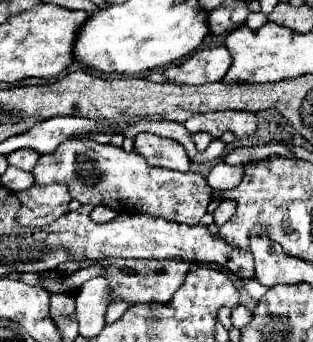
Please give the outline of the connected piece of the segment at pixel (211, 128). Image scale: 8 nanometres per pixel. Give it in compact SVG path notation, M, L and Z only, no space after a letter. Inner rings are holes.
M214 111L204 115L194 115L186 123L190 133L208 131L218 139L224 131L232 131L236 137L250 137L256 131L256 115L250 111Z

